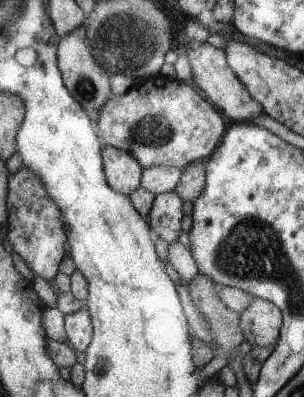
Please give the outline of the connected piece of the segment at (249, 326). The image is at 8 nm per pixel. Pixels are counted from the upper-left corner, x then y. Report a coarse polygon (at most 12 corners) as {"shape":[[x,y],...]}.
{"shape":[[252,297],[241,314],[251,349],[276,345],[281,309]]}

